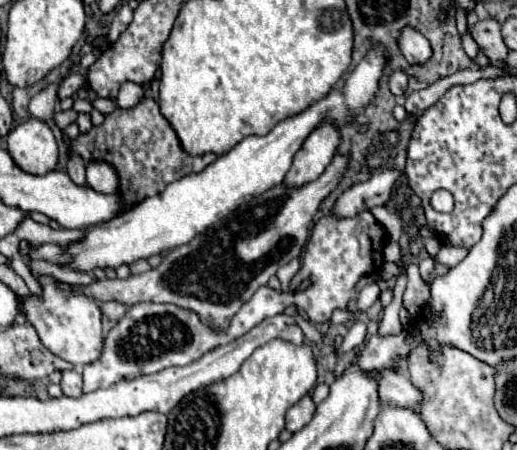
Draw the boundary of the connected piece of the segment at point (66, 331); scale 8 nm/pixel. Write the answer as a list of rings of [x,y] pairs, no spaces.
[[[39,277],[39,285],[43,287],[43,297],[37,299],[35,295],[23,299],[23,315],[27,317],[27,321],[37,329],[37,335],[41,339],[41,343],[55,355],[59,355],[61,359],[73,363],[73,365],[89,365],[89,363],[95,363],[99,357],[101,357],[101,351],[103,351],[103,333],[101,333],[101,309],[99,309],[99,303],[91,297],[85,297],[85,295],[71,295],[71,289],[63,283],[57,283],[53,277]]]

